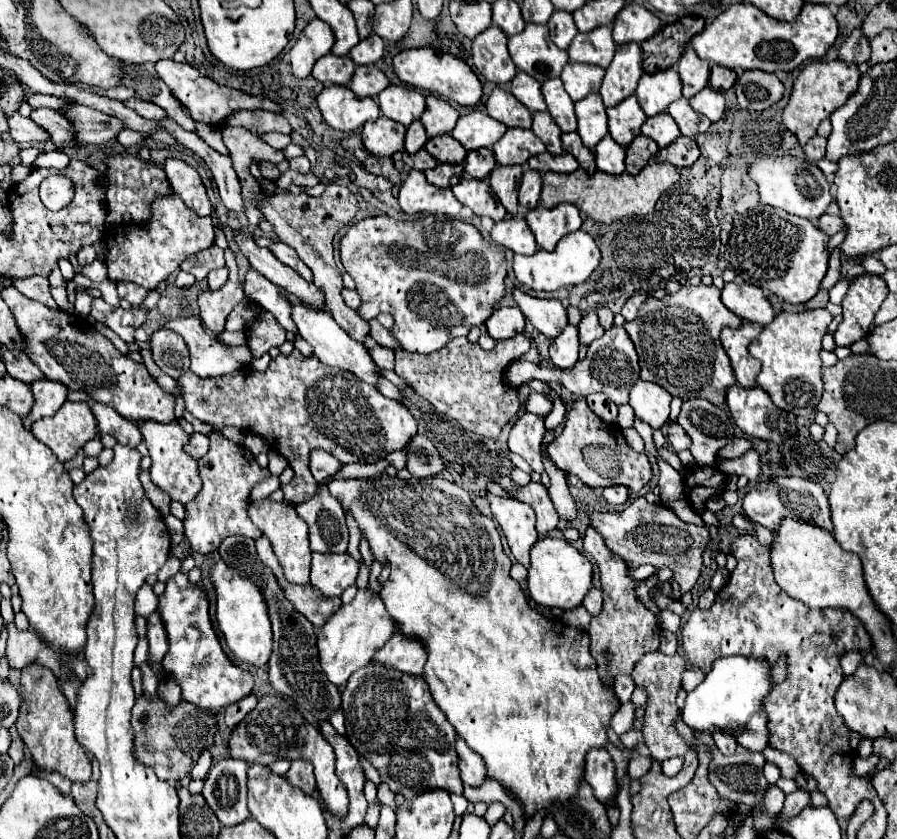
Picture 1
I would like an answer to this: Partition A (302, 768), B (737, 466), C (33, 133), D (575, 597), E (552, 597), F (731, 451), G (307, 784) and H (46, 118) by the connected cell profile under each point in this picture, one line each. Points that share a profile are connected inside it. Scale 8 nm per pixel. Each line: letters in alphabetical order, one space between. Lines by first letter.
A G
B
C
D E
F
H

